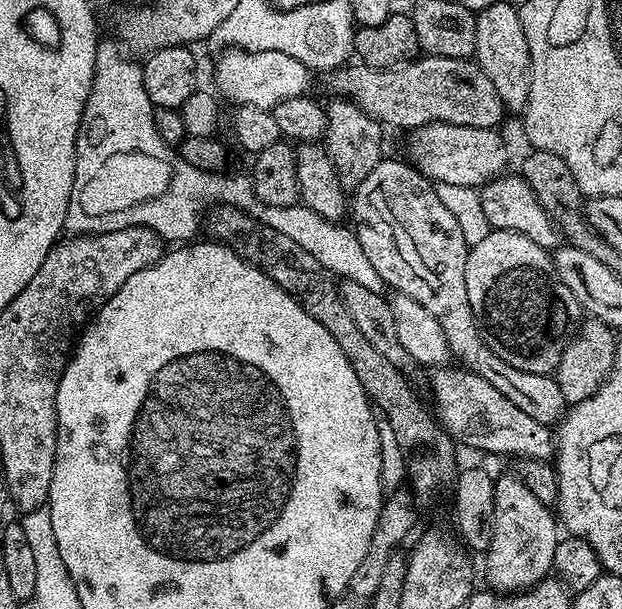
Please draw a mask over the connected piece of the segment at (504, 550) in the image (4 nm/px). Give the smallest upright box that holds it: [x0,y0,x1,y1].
[483,473,559,593]

